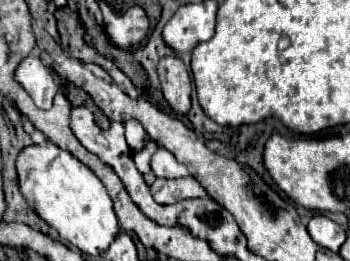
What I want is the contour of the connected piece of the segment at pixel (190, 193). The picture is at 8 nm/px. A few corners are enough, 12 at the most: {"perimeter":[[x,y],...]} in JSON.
{"perimeter":[[191,175],[157,179],[151,195],[159,205],[207,197]]}

